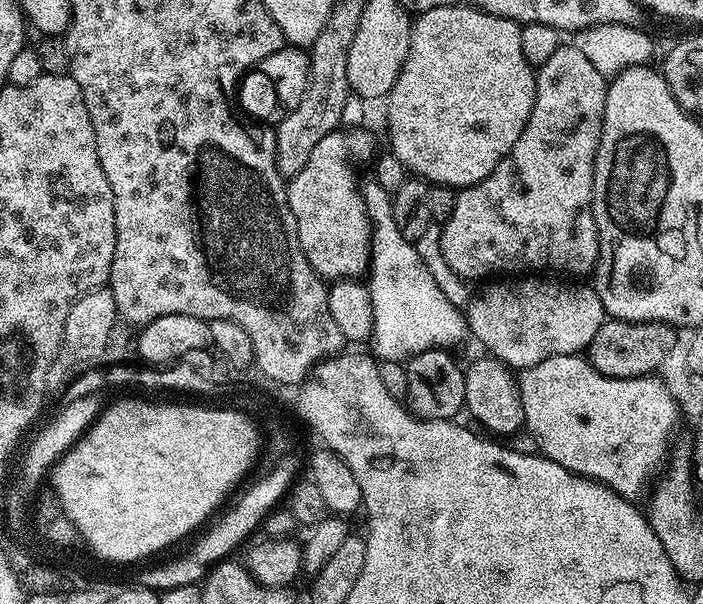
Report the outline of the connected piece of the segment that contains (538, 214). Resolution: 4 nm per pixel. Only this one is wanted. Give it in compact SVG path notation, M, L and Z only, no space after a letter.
M564 42L561 43L558 50L554 50L552 57L547 60L541 68L536 72L536 97L534 98L534 110L530 110L530 118L526 122L526 126L522 130L522 134L518 134L518 142L514 142L514 150L510 150L510 154L506 154L506 158L502 158L502 162L498 162L498 166L494 166L494 170L489 174L486 179L477 184L471 184L469 188L459 189L455 193L456 201L452 204L452 213L448 216L448 221L443 221L440 237L442 238L442 252L446 254L446 262L450 262L450 266L453 267L454 272L458 274L463 280L469 282L475 282L475 280L483 281L485 278L483 276L488 276L491 272L500 272L496 274L568 274L564 272L573 272L573 277L584 278L584 275L591 273L596 267L596 259L598 258L598 234L596 233L596 223L594 222L594 214L592 213L592 187L594 186L594 162L596 161L596 151L600 145L600 135L602 134L602 126L604 125L604 107L606 106L606 94L608 93L609 81L606 77L599 72L594 70L594 65L587 60L586 54L582 54L582 50L576 48L575 43Z

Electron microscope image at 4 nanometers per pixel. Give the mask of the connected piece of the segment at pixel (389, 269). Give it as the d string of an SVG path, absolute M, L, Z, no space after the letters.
M375 178L369 179L369 184L363 185L362 191L364 193L364 205L368 208L368 216L372 219L372 258L370 261L370 275L366 280L366 287L370 294L370 302L372 303L372 313L374 314L374 322L372 327L372 339L370 341L371 347L374 346L375 355L380 360L398 360L401 362L407 362L412 357L417 356L420 352L428 352L432 348L439 348L441 350L451 349L451 344L460 344L469 335L468 321L465 313L461 311L457 305L450 302L450 298L446 298L446 294L442 294L442 290L438 290L438 282L434 282L434 278L430 274L430 270L426 270L426 266L422 262L422 258L418 254L415 243L406 238L402 238L402 230L398 230L398 226L394 222L394 214L392 213L392 193L382 187Z

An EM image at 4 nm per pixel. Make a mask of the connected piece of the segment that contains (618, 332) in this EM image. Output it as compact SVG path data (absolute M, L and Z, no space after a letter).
M605 319L586 349L586 359L603 376L629 380L639 376L651 376L662 366L666 354L673 349L677 329L662 322L626 322Z

